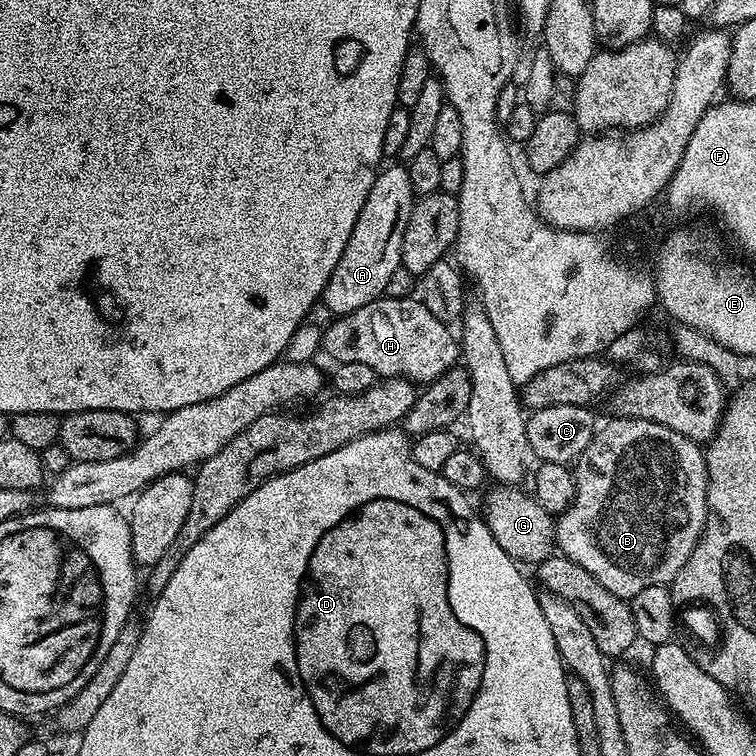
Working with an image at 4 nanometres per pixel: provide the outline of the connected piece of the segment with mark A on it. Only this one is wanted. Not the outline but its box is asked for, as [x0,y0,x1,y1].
[322,162,414,317]

